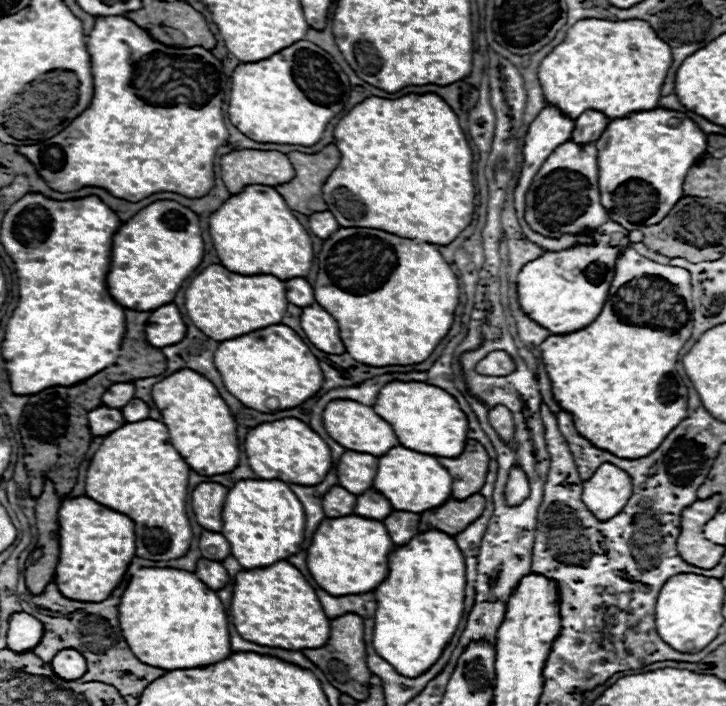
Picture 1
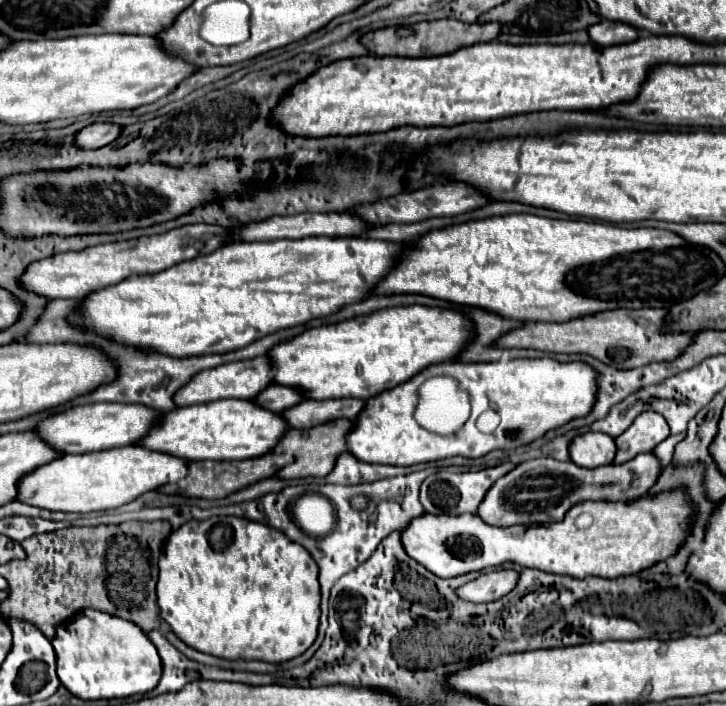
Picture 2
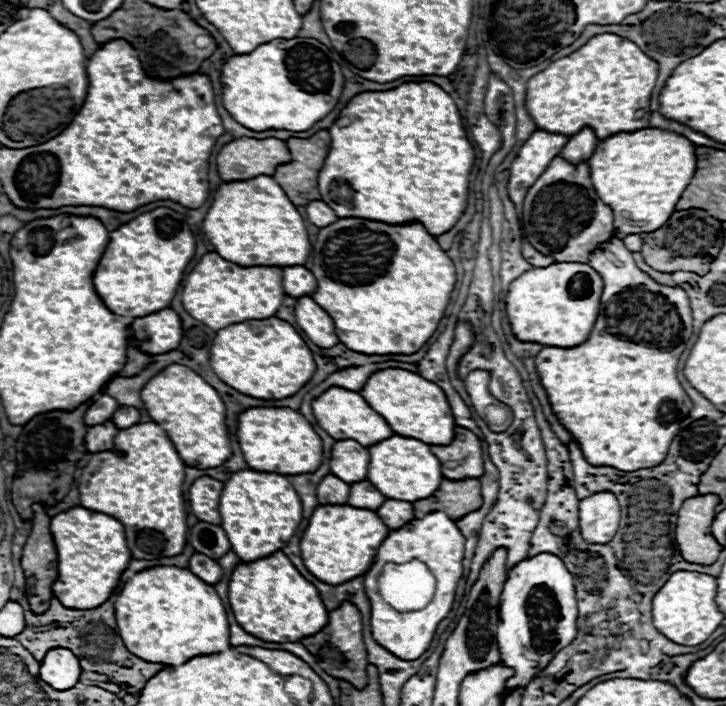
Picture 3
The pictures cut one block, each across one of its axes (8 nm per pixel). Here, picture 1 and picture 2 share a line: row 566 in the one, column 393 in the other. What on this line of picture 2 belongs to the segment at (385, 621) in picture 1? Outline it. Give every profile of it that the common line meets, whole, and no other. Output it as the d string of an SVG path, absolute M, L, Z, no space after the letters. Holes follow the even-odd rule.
M552 358L534 360L508 360L486 364L442 362L432 364L418 376L410 378L398 388L386 390L370 398L364 410L354 420L354 432L346 436L350 454L368 464L396 464L412 466L422 462L444 460L450 456L480 458L490 450L512 450L516 446L530 444L544 436L548 430L566 424L572 418L590 414L596 400L596 374L584 362L560 364ZM430 376L452 376L460 382L460 388L470 392L472 416L466 426L452 436L438 436L426 432L414 420L414 408L418 404L418 386Z

